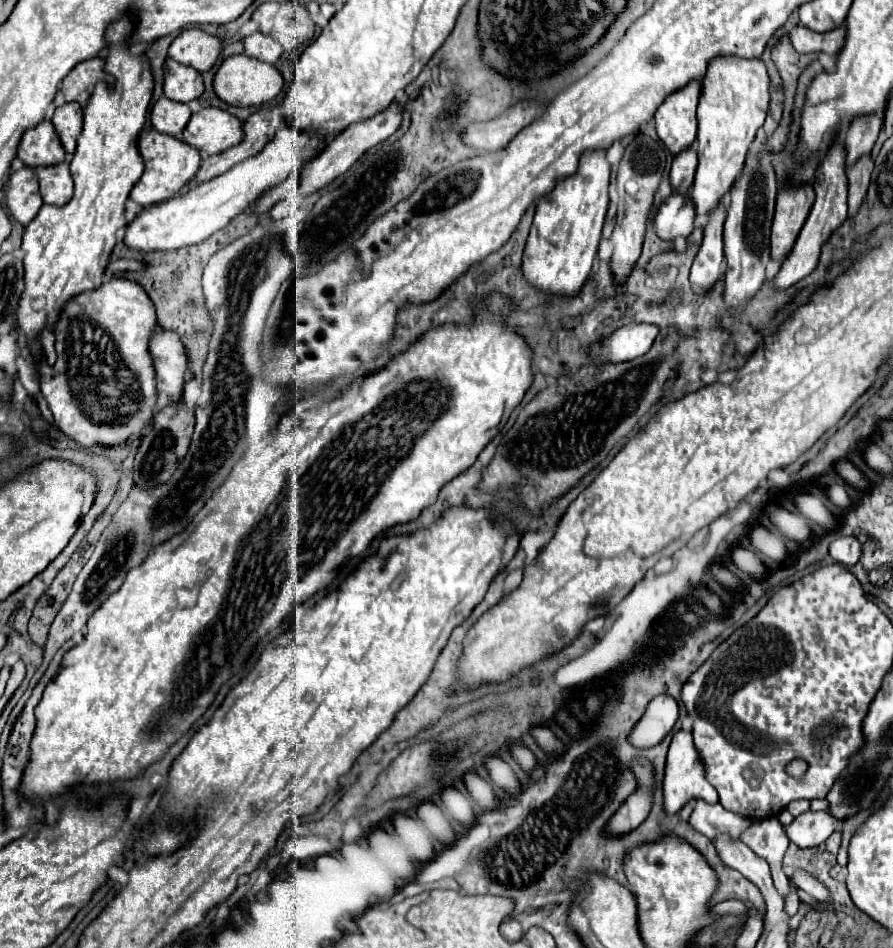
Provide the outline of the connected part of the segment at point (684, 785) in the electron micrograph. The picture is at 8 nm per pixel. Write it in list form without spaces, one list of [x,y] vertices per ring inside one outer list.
[[[682,728],[682,730],[678,730],[672,736],[672,744],[670,744],[670,750],[668,750],[666,776],[664,776],[664,808],[666,808],[668,814],[676,814],[692,798],[702,798],[708,804],[716,804],[718,802],[718,794],[716,794],[714,786],[706,780],[704,764],[702,764],[702,760],[698,756],[698,750],[694,746],[692,732]]]

